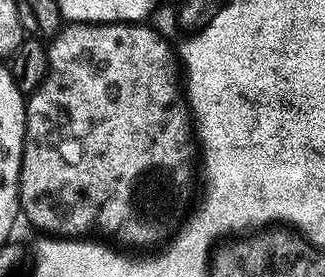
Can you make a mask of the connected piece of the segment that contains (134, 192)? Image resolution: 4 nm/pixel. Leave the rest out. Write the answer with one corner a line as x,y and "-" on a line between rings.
139,22
137,24
75,24
67,23
62,31
49,41
48,55
50,58
50,68
46,71
46,77
42,79
42,85
35,92
29,93
26,101
26,137
22,147
22,165
20,166
20,178
18,179
18,206
23,217
30,219
30,224
34,228
39,228
39,233
55,234
64,238
86,238
91,234
101,234
106,236
119,236
122,240
127,240
130,244
150,244
153,240
158,240
162,236
162,231
166,228
166,207
170,204
170,187
181,178
186,172
186,167
190,164
190,144
192,148
192,117
188,111
188,105
184,99
183,89
180,87
180,68
176,63
176,56
170,53
170,48
166,45
166,40
158,32
153,32
149,28
149,23

